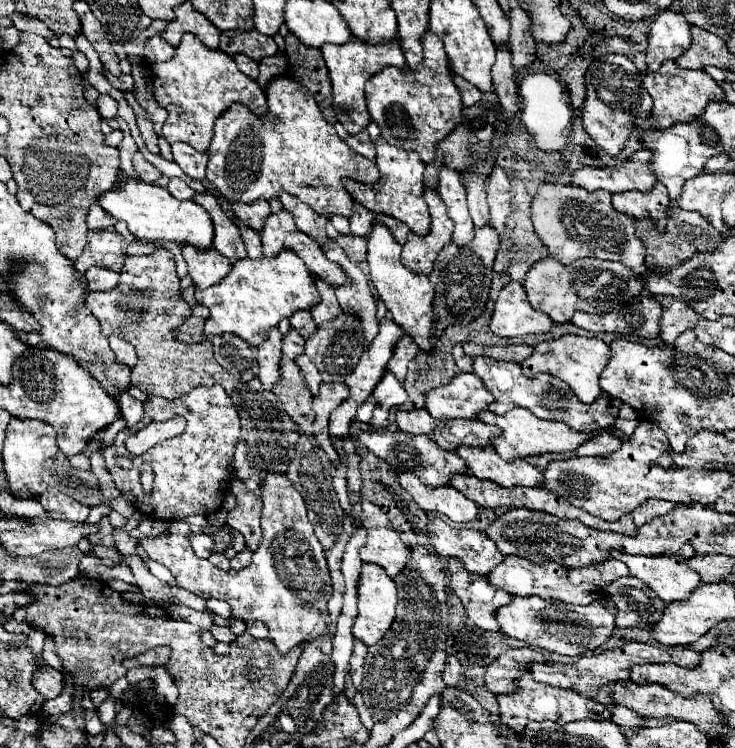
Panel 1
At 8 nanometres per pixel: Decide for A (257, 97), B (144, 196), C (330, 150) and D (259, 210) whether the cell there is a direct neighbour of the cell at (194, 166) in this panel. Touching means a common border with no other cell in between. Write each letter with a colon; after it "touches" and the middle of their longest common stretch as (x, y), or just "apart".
A: touches (189, 145)
B: apart
C: touches (206, 164)
D: apart

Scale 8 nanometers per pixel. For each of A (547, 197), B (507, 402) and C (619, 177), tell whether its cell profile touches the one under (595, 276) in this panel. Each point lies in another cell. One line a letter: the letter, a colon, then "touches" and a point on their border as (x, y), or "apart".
A: touches (597, 258)
B: apart
C: apart

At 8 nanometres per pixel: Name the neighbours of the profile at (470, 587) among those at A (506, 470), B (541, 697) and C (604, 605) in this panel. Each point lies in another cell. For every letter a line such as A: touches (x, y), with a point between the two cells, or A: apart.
A: apart
B: apart
C: touches (499, 608)

